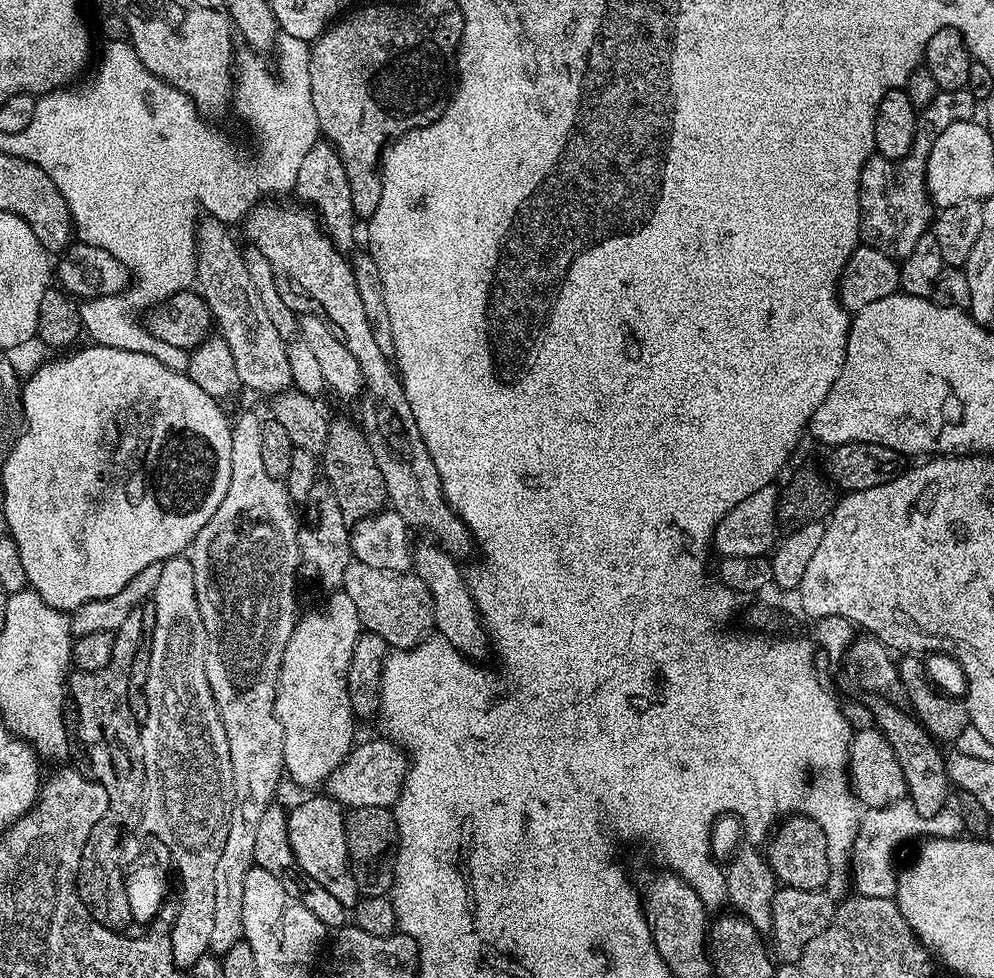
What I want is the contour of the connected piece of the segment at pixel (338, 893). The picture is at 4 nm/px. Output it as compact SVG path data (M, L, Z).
M316 794L305 795L308 797L306 797L301 804L294 805L288 812L290 850L294 850L296 865L300 867L300 871L303 872L304 875L314 878L314 882L318 882L318 886L323 886L326 890L330 890L330 894L334 894L334 898L338 898L338 902L342 902L344 908L349 910L355 909L358 893L356 890L356 883L354 882L354 874L348 865L346 826L344 825L346 809L332 796L327 794L320 794L320 796L312 795Z

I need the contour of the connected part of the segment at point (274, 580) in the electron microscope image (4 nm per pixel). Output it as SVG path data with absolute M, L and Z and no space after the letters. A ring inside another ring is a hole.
M244 412L240 417L235 417L232 424L232 437L230 438L230 487L226 489L226 498L218 505L218 510L214 510L214 518L198 530L198 534L193 538L190 551L187 553L187 560L193 566L194 586L197 590L198 610L202 614L202 622L206 626L206 678L210 682L210 690L214 694L214 702L218 706L218 714L222 718L222 726L226 726L226 742L230 742L230 766L232 767L232 781L234 782L234 802L232 803L232 813L230 814L230 830L226 830L226 846L222 849L222 858L218 858L218 866L214 873L214 922L210 938L209 953L214 956L224 957L226 950L234 946L238 941L243 940L244 931L242 930L242 901L246 874L254 867L256 859L254 858L254 842L256 841L259 824L262 823L262 814L277 799L276 787L280 784L280 779L285 779L284 771L284 739L282 738L282 726L280 719L276 717L276 697L278 695L278 685L281 683L282 675L282 654L286 650L286 642L290 641L290 636L298 619L296 612L296 580L300 571L299 544L297 538L298 522L296 522L296 512L294 503L288 496L285 488L285 481L270 478L268 471L265 471L265 464L261 459L261 439L264 420L256 417L252 412Z

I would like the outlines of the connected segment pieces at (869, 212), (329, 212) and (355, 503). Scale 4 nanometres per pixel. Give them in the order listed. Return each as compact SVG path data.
M967 88L940 92L934 98L934 102L930 102L930 106L919 109L914 146L910 146L906 155L900 160L887 160L885 156L879 154L874 154L868 159L860 175L860 235L867 247L882 250L882 254L886 254L892 260L903 262L910 254L910 250L914 250L914 246L918 246L918 238L922 238L922 234L930 231L934 223L934 205L932 199L928 197L928 179L924 173L926 162L930 158L930 150L934 146L938 134L942 134L942 130L946 130L946 126L954 126L954 122L959 120L973 119L977 115L976 108L978 108L978 102L974 98L974 94L970 94Z
M323 138L317 139L306 156L302 158L302 164L298 166L298 180L294 192L302 199L309 200L304 202L311 205L318 213L323 227L332 237L337 248L349 250L348 248L355 246L356 240L352 235L356 232L358 217L356 211L352 209L350 182L346 178L346 166L342 166L342 158L329 141Z
M333 419L328 426L328 441L326 442L326 446L324 447L324 451L322 453L322 476L323 479L328 479L326 482L327 487L330 489L330 493L338 500L339 506L341 506L342 517L345 518L348 522L357 522L362 519L366 519L368 516L375 516L376 513L380 512L381 509L388 504L388 495L386 494L386 482L382 482L382 470L378 470L378 462L374 462L374 454L370 454L370 446L364 441L363 433L360 428L357 427L355 423L352 424L348 420L336 420Z

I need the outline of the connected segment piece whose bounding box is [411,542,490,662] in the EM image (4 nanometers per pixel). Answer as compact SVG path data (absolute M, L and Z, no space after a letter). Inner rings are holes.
M435 542L415 545L412 552L412 565L414 574L426 582L426 590L432 595L434 606L434 618L432 623L435 631L450 646L454 646L465 658L472 662L480 662L484 655L490 652L490 636L482 623L482 613L476 606L476 600L472 596L469 581L460 573L457 561L443 552L440 545Z

